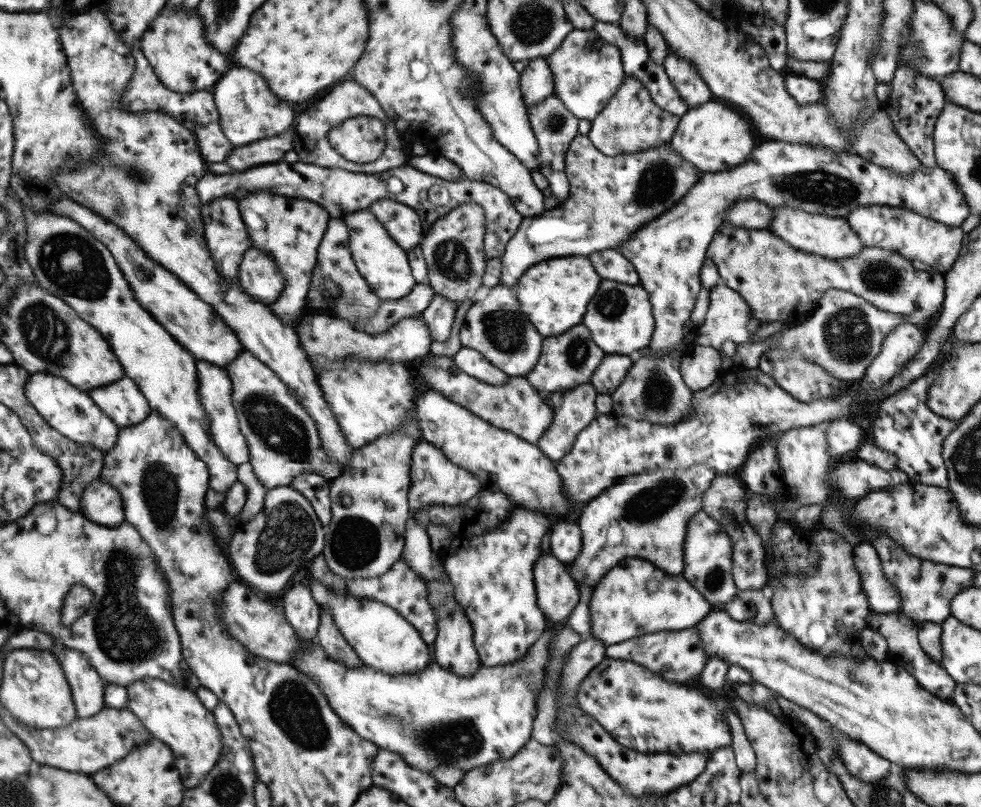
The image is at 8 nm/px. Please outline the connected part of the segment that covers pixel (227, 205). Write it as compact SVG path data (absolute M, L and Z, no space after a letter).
M232 196L214 198L206 203L200 204L200 217L203 223L203 238L214 260L218 273L222 278L236 278L239 263L243 253L251 248L252 244L238 211L238 201Z

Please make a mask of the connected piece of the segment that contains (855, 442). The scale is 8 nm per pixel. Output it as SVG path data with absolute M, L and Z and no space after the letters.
M835 418L825 423L825 440L829 456L837 456L844 452L853 452L860 445L863 438L861 428L847 418Z

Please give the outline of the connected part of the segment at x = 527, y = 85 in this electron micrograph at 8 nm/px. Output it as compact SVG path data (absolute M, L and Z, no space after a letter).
M539 57L527 62L519 77L519 88L525 106L531 106L542 101L554 92L552 74L547 61Z

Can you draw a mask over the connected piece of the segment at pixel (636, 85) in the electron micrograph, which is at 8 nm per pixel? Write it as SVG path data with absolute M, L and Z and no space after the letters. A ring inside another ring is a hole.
M624 76L611 100L590 120L587 138L593 148L607 157L615 157L645 151L668 142L680 117L659 108L649 96L648 90L636 79Z

